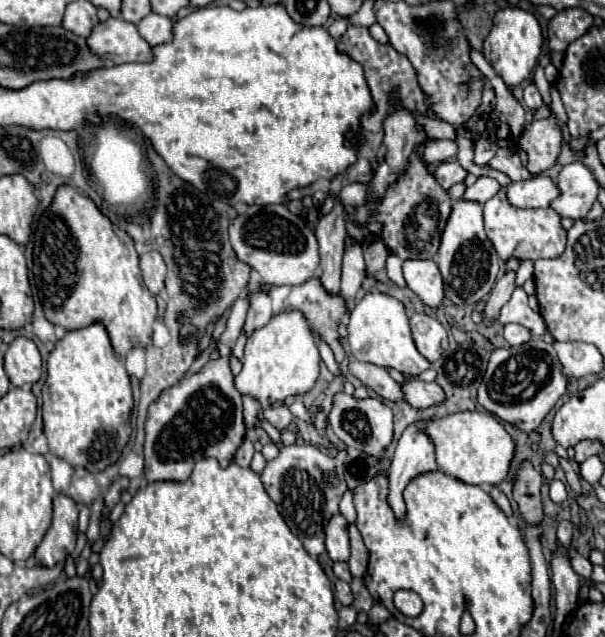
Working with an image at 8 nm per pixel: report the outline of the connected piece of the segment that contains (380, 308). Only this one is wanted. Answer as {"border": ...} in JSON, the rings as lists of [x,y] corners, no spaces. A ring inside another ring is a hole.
{"border":[[[366,293],[362,301],[356,303],[348,323],[348,343],[350,343],[350,355],[356,357],[358,361],[372,363],[386,369],[392,367],[408,377],[416,377],[418,373],[430,369],[430,363],[418,353],[412,341],[404,305],[390,295]]]}

